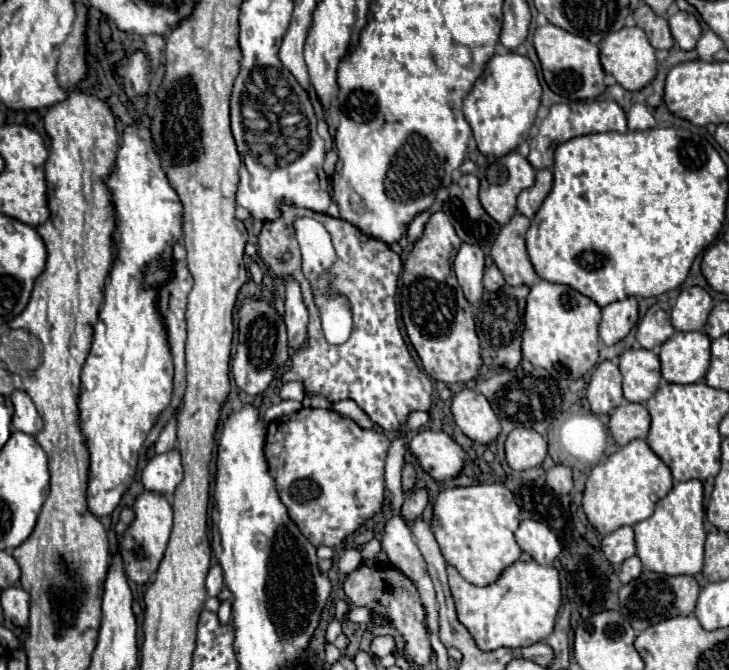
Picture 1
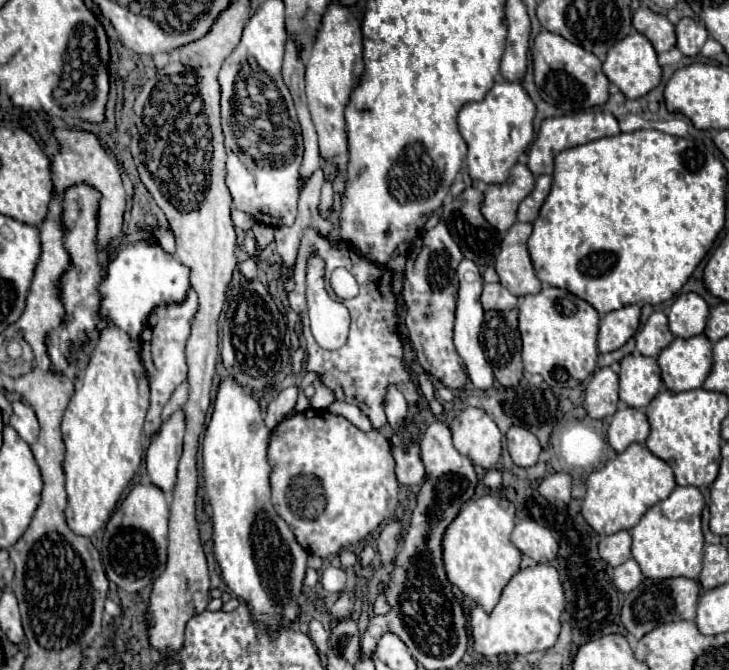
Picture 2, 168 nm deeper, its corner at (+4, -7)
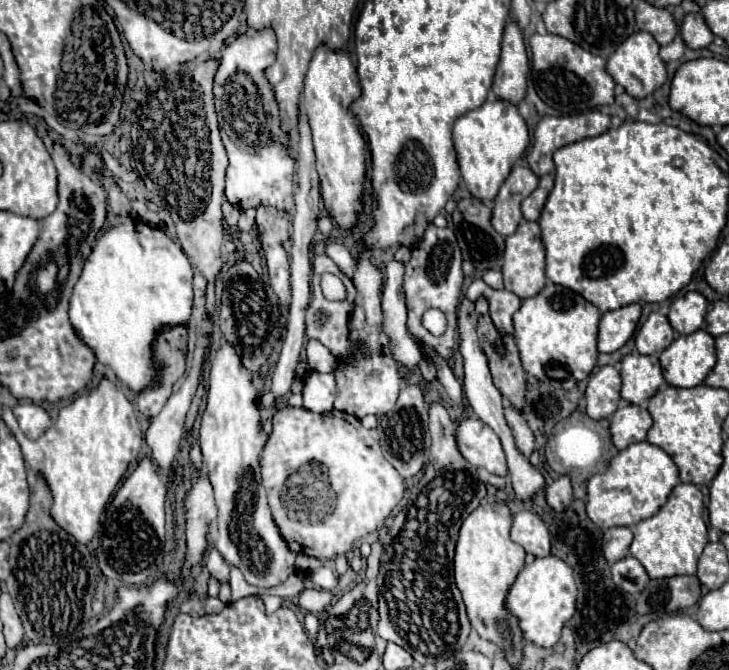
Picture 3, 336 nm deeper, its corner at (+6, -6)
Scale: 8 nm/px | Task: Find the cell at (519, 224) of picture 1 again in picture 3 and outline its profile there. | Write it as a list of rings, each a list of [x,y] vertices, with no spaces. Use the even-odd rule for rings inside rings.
[[[523,220],[517,232],[507,238],[503,278],[505,278],[505,288],[517,294],[519,298],[531,298],[539,294],[539,290],[543,290],[545,286],[545,246],[541,242],[541,230],[537,222]]]

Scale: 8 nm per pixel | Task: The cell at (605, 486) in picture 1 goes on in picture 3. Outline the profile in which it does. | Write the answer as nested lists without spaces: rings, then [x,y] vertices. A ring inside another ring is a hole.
[[[635,442],[629,448],[621,450],[611,462],[609,468],[601,474],[595,474],[587,482],[587,516],[601,528],[613,526],[631,526],[645,518],[651,518],[671,490],[679,484],[679,470],[675,462],[659,448],[649,442]]]

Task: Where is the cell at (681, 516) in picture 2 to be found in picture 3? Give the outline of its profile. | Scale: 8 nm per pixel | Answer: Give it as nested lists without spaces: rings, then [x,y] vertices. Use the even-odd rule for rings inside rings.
[[[679,484],[675,490],[669,494],[669,500],[661,510],[647,518],[641,520],[639,524],[633,526],[633,544],[631,544],[631,554],[645,566],[647,574],[651,578],[671,578],[671,576],[683,576],[683,574],[695,574],[697,572],[697,560],[709,542],[707,538],[707,526],[703,522],[703,496],[695,484]]]

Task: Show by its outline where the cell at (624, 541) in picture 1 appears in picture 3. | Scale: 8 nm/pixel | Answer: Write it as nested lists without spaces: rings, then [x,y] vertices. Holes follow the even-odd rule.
[[[609,528],[603,536],[603,554],[609,564],[629,556],[629,546],[633,542],[631,528]]]

